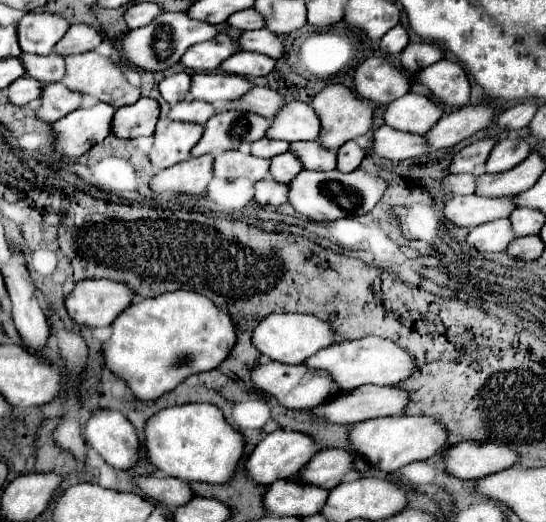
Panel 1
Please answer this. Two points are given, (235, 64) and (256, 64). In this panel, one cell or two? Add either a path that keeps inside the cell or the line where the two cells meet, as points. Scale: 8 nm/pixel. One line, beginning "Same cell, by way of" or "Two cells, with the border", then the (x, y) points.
Same cell, by way of (246, 62)

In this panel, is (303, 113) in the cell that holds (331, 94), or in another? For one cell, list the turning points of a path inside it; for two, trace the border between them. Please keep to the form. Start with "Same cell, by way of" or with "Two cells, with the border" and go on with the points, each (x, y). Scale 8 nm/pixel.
Two cells, with the border (311, 104), (311, 106), (314, 108), (314, 111), (316, 111), (316, 113), (318, 114), (321, 123), (321, 131), (318, 140)

